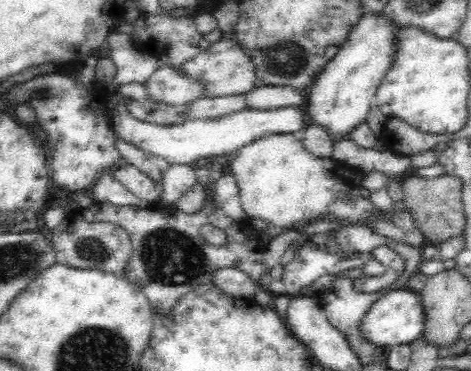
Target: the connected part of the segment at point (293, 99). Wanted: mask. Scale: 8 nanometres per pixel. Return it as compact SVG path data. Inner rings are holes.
M268 85L254 88L245 95L245 98L246 109L263 111L271 108L298 107L305 101L301 92L296 92L292 88L278 88Z

